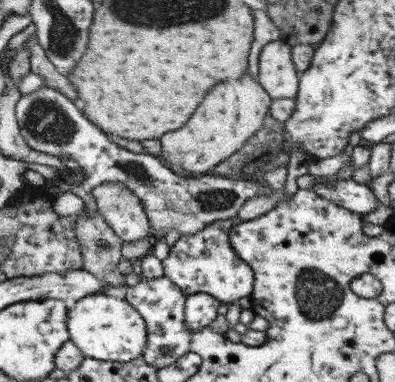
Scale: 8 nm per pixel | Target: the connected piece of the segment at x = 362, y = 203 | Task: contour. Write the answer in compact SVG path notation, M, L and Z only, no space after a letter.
M338 179L333 185L317 183L311 190L319 197L352 211L358 217L367 216L378 207L374 192L367 185L353 180Z

